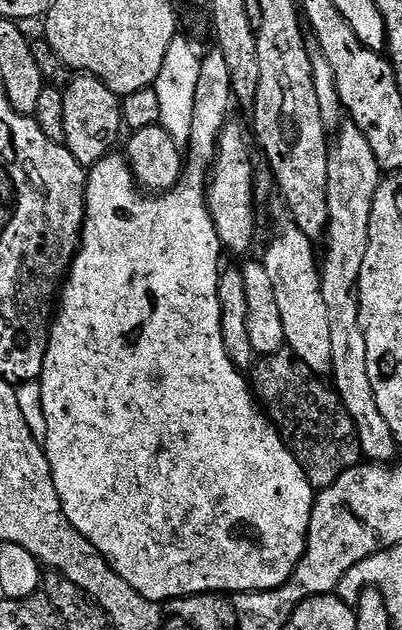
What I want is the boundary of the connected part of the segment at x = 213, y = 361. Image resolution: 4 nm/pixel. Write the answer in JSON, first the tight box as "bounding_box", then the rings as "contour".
{"bounding_box":[40,50,316,602],"contour":[[[216,50],[211,51],[210,57],[202,60],[202,81],[200,86],[196,86],[196,110],[192,110],[192,134],[188,145],[188,155],[184,160],[184,171],[178,180],[178,185],[171,188],[169,192],[161,194],[143,194],[136,187],[136,181],[130,163],[127,162],[125,155],[111,154],[106,156],[100,162],[96,162],[93,168],[89,169],[86,177],[86,220],[82,223],[82,242],[78,245],[78,255],[74,258],[74,263],[70,266],[70,271],[64,281],[64,287],[60,292],[60,299],[56,304],[56,315],[53,317],[50,325],[50,341],[48,342],[48,350],[44,358],[44,366],[42,367],[42,375],[40,383],[42,386],[42,401],[44,402],[44,422],[46,423],[46,439],[44,447],[46,450],[46,461],[50,463],[52,470],[52,478],[56,486],[56,494],[62,503],[64,514],[68,518],[68,522],[72,522],[72,526],[80,533],[88,542],[92,542],[92,546],[96,546],[96,550],[107,560],[112,566],[112,570],[116,570],[116,574],[120,574],[120,578],[124,578],[124,582],[128,582],[128,586],[132,586],[132,590],[136,590],[146,600],[155,602],[169,602],[171,600],[183,600],[186,596],[204,596],[207,594],[237,594],[239,592],[267,592],[273,588],[278,588],[284,582],[288,582],[293,576],[296,566],[300,562],[300,558],[306,549],[306,531],[310,525],[312,518],[312,510],[316,499],[316,489],[308,482],[308,478],[304,474],[304,470],[300,470],[300,462],[296,462],[296,458],[290,452],[290,447],[282,440],[282,436],[278,433],[278,429],[270,422],[269,416],[256,403],[256,397],[252,391],[251,385],[246,380],[243,373],[228,358],[228,350],[224,350],[224,334],[220,334],[220,298],[218,297],[218,278],[220,275],[220,265],[223,263],[224,257],[218,235],[216,234],[216,226],[212,222],[212,214],[208,210],[208,202],[206,201],[206,190],[208,187],[208,177],[211,168],[214,167],[214,156],[218,152],[218,139],[222,133],[222,128],[228,123],[226,116],[230,112],[230,104],[232,105],[232,78],[228,74],[228,66],[224,63],[224,54],[220,54]]]}

